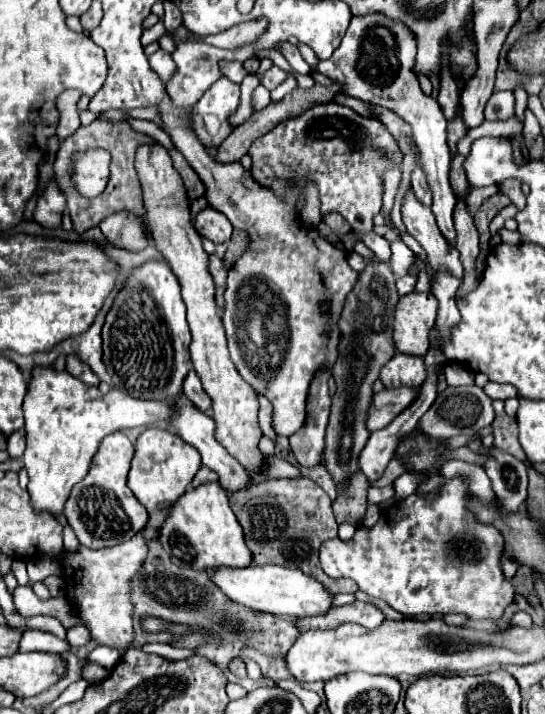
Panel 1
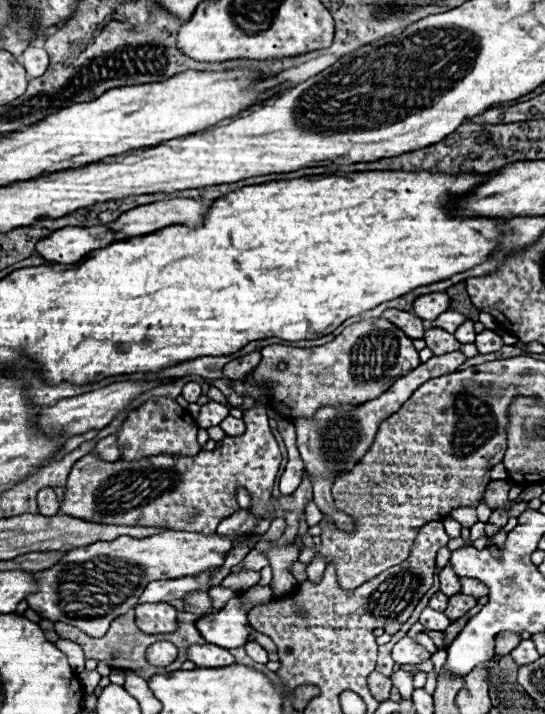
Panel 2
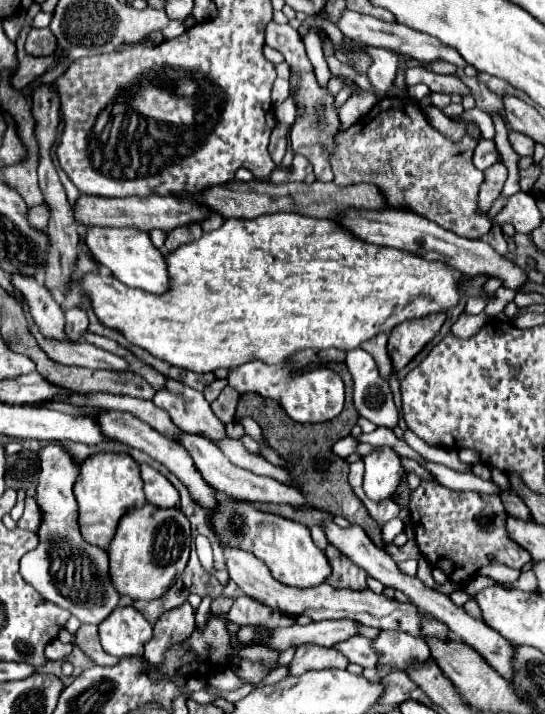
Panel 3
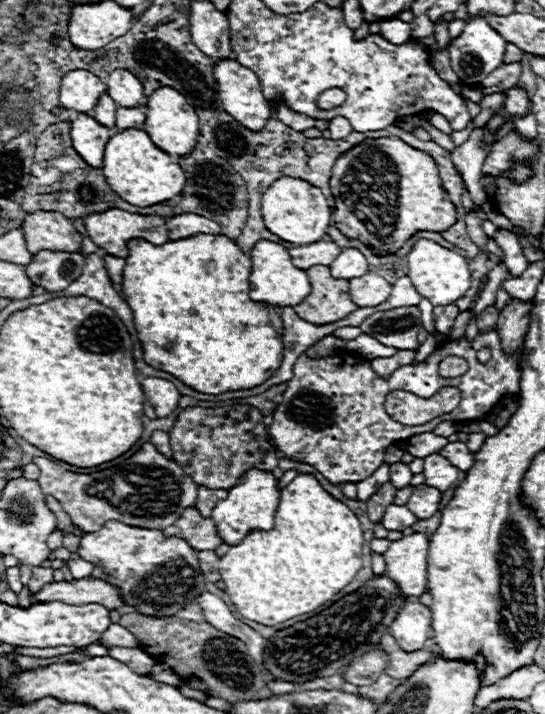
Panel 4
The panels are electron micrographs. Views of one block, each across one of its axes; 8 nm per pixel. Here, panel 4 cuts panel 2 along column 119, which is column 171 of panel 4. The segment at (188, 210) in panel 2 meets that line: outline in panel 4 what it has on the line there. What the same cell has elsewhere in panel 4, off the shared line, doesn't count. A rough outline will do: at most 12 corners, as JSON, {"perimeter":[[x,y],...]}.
{"perimeter":[[196,214],[166,218],[172,240],[222,234],[222,226]]}

